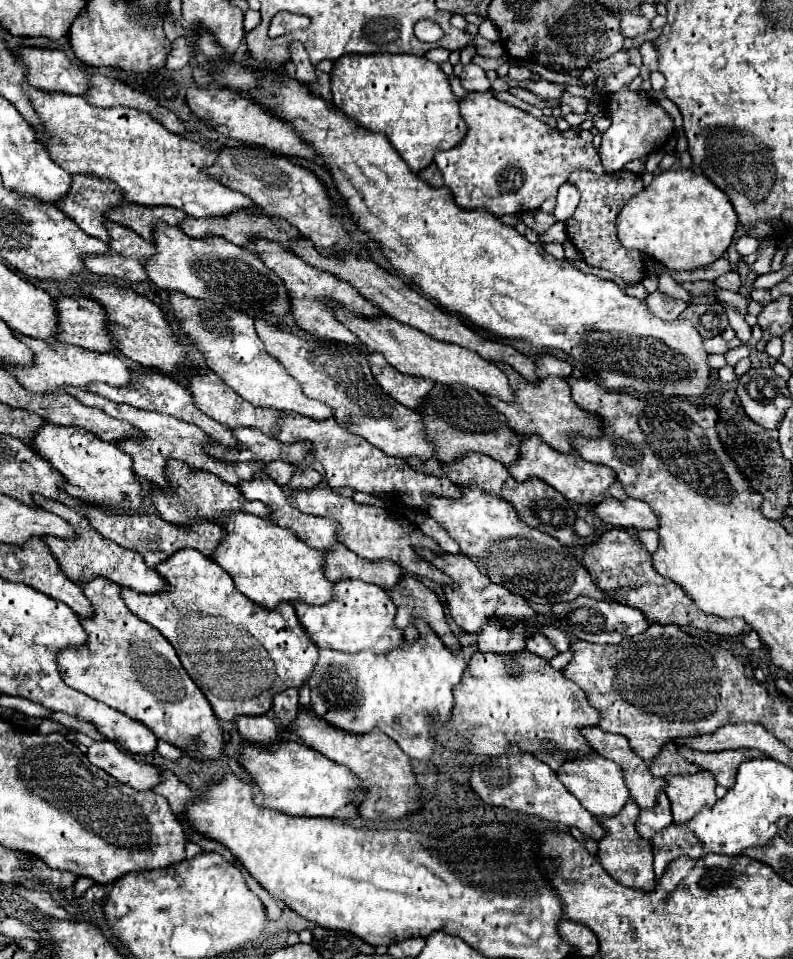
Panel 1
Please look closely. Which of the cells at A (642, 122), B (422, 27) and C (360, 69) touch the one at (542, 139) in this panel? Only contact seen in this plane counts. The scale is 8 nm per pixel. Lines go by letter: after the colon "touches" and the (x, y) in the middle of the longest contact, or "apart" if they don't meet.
A: touches (599, 157)
B: apart
C: touches (462, 139)

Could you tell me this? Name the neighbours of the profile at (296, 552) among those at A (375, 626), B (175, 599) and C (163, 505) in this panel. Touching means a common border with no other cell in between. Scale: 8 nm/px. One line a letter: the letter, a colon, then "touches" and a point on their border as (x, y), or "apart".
A: touches (318, 604)
B: touches (243, 593)
C: touches (245, 512)

